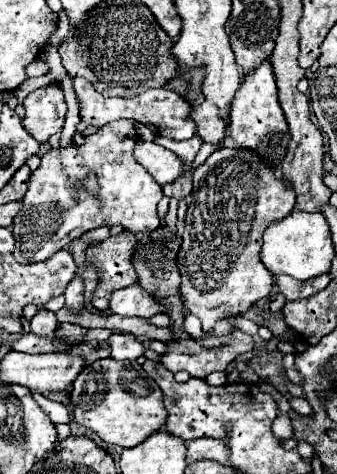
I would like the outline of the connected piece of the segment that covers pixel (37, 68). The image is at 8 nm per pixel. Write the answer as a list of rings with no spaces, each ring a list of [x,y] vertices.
[[[34,60],[28,68],[26,68],[26,74],[28,76],[44,76],[44,74],[48,74],[50,72],[50,66],[44,62],[44,60]]]

